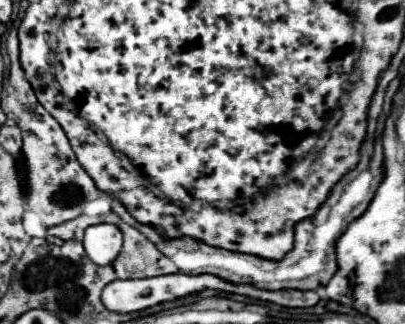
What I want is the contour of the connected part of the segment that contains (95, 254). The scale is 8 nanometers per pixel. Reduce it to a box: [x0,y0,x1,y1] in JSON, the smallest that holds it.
[84,224,122,266]

